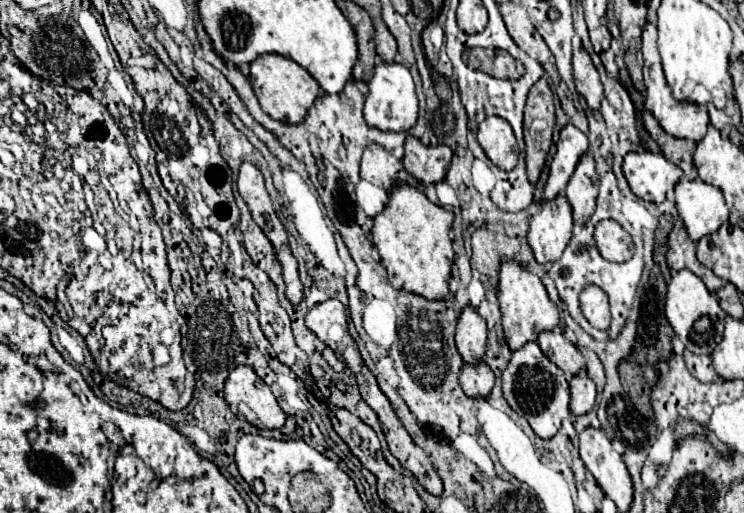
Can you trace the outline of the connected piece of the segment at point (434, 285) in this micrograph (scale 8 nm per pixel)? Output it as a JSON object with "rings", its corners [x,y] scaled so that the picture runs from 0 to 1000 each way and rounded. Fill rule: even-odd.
{"rings":[[[535,359],[524,374],[522,402],[503,425],[500,468],[522,526],[522,546],[532,565],[546,565],[573,585],[602,581],[602,542],[610,515],[605,468],[608,425],[608,413],[581,398],[565,370],[548,359]]]}

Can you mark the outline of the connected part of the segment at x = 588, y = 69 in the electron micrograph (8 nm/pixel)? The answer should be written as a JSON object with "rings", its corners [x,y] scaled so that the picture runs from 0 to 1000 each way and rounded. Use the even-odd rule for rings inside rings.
{"rings":[[[785,94],[772,97],[769,129],[772,129],[774,175],[788,191],[788,199],[796,214],[804,214],[806,195],[812,191],[809,160],[806,160],[806,148],[804,148],[804,136],[796,125],[796,113],[790,109],[790,101]]]}

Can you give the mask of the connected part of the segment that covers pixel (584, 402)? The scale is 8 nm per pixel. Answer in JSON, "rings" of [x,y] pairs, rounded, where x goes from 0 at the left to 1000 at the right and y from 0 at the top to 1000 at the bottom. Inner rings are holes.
{"rings":[[[777,725],[774,733],[766,737],[766,760],[769,760],[769,780],[766,780],[769,807],[788,807],[798,795],[801,752],[788,725]]]}

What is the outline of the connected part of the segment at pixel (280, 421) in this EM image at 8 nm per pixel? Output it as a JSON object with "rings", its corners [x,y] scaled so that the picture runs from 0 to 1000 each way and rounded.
{"rings":[[[320,713],[309,725],[301,752],[301,776],[315,807],[328,811],[349,838],[379,834],[384,823],[384,807],[363,756],[333,713]]]}

